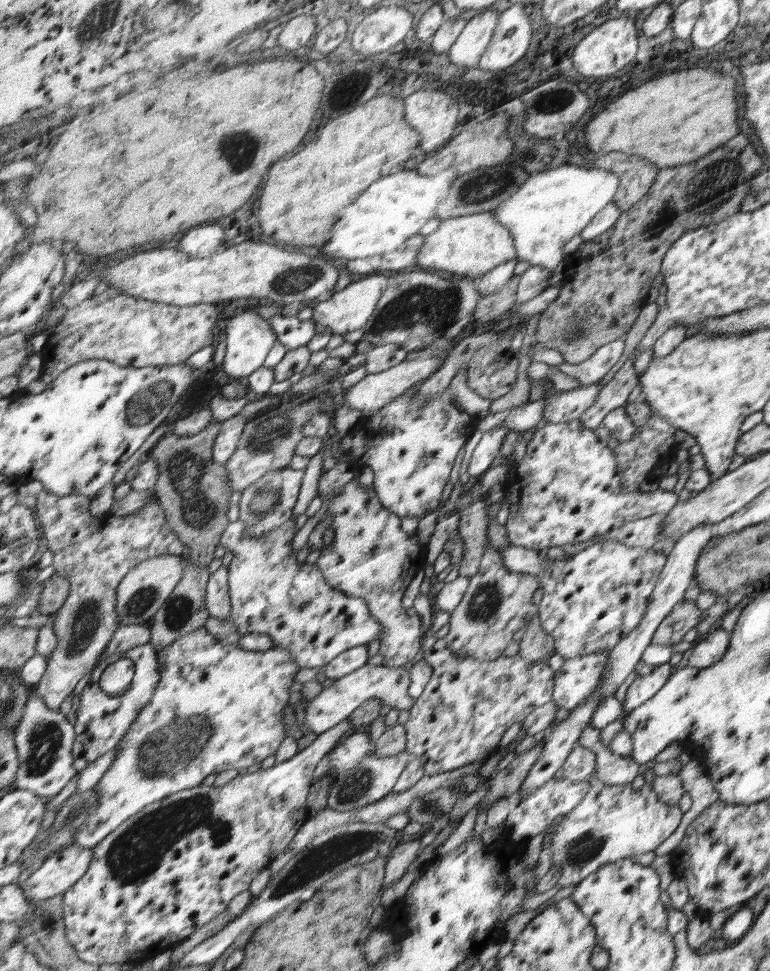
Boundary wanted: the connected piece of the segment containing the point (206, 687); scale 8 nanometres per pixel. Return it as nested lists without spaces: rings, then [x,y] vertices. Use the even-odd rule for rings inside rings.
[[[202,627],[180,637],[164,651],[159,651],[159,656],[162,670],[160,686],[152,702],[136,717],[135,724],[132,724],[118,747],[121,750],[112,768],[97,785],[100,805],[78,833],[76,844],[83,848],[98,847],[126,820],[150,804],[199,788],[212,774],[220,775],[232,769],[242,773],[254,764],[262,763],[276,753],[284,740],[282,712],[288,704],[288,690],[294,684],[294,674],[300,670],[300,665],[288,649],[273,646],[266,651],[248,652],[232,646],[232,650],[226,650],[224,642],[216,640],[214,634]]]

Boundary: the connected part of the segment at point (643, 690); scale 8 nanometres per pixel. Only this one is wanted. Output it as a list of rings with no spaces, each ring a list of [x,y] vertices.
[[[644,663],[642,670],[630,679],[630,687],[624,697],[623,708],[630,712],[644,704],[653,694],[656,694],[670,678],[670,663],[649,665]]]

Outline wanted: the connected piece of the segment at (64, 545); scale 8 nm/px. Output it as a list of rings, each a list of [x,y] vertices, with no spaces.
[[[48,488],[36,495],[37,518],[42,534],[48,540],[48,549],[54,551],[56,572],[72,581],[70,598],[56,614],[53,623],[58,638],[57,648],[50,656],[48,672],[35,688],[52,710],[60,711],[66,698],[81,690],[88,674],[93,673],[98,659],[122,627],[118,592],[126,576],[146,560],[164,554],[181,556],[187,548],[179,534],[171,530],[168,514],[155,488],[150,493],[152,499],[144,509],[130,516],[112,514],[100,530],[96,530],[98,526],[90,512],[93,500],[90,495],[57,496]]]

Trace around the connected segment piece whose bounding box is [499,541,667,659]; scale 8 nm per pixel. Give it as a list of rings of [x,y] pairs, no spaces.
[[[616,541],[597,542],[565,560],[543,560],[538,554],[539,551],[514,545],[499,552],[500,558],[504,559],[504,569],[532,574],[540,580],[542,595],[537,601],[540,604],[537,616],[540,619],[540,628],[554,637],[555,652],[564,659],[586,656],[592,652],[611,651],[630,635],[639,626],[640,620],[643,620],[651,595],[654,594],[667,562],[667,556],[663,552],[651,548],[632,548]]]

